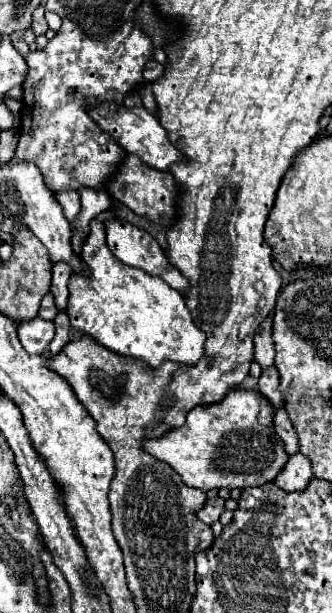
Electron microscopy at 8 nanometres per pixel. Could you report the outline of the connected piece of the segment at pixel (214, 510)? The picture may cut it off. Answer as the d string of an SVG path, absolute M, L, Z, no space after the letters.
M214 497L214 499L210 499L210 501L198 511L198 519L204 521L206 525L216 523L218 517L220 517L220 513L224 511L224 503L226 503L226 501L224 501L222 497Z

